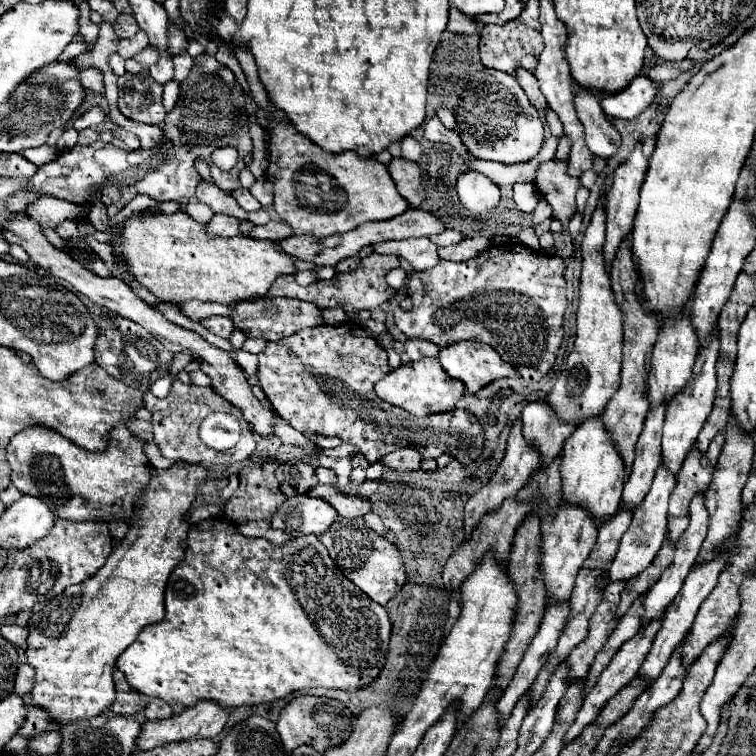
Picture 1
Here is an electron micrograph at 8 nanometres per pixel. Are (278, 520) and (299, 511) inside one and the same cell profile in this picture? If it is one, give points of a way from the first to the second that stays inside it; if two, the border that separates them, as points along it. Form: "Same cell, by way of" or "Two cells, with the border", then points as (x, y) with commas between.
Same cell, by way of (277, 519)

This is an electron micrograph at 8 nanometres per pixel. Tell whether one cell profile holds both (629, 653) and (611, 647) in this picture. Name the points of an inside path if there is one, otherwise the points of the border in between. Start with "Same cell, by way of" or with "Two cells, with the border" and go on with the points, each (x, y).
Two cells, with the border (585, 693), (589, 693), (595, 686), (599, 675), (609, 666), (615, 653), (629, 639), (632, 639), (642, 626)

